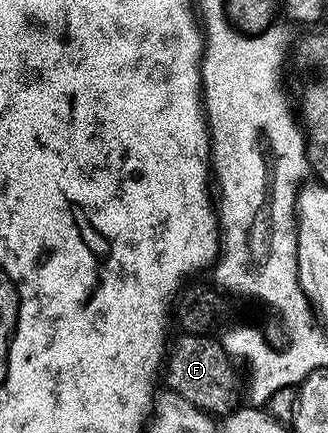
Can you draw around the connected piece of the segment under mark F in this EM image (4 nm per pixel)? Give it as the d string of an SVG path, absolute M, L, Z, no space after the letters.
M179 335L176 341L174 338L165 358L165 385L204 413L226 415L234 413L240 404L239 377L235 368L236 362L211 335Z

